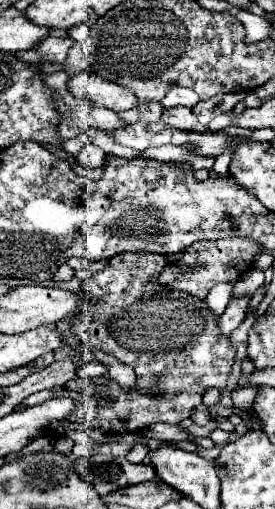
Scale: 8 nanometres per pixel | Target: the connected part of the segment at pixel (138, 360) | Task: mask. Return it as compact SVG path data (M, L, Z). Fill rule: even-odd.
M116 254L116 258L108 260L104 270L92 274L82 284L82 314L74 316L72 332L86 346L108 352L110 356L120 358L120 362L132 366L138 376L138 386L144 388L142 396L138 392L132 392L130 396L118 396L118 402L114 406L110 404L98 410L96 426L102 432L136 432L156 422L180 424L182 420L192 416L192 410L198 404L202 404L202 394L206 388L222 390L226 386L236 350L232 348L230 338L220 336L218 318L208 312L206 302L200 298L192 298L190 294L184 294L180 290L170 290L170 286L146 282L156 270L162 270L166 264L168 260L160 254ZM148 390L156 390L156 394L150 398Z

